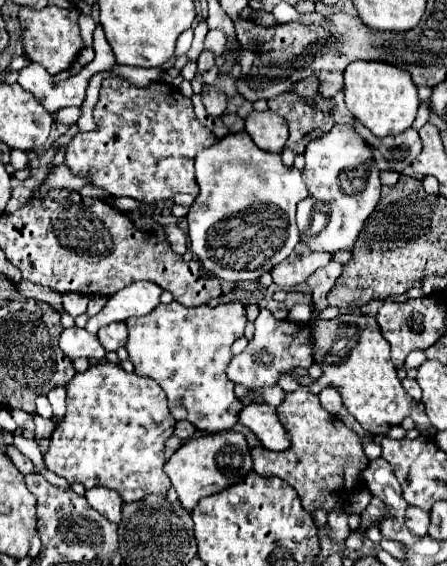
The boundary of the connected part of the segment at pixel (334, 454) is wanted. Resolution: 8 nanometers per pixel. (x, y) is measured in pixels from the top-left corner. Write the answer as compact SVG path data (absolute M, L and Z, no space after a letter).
M299 385L297 391L287 393L279 407L279 419L287 427L291 449L285 453L275 453L265 447L251 449L253 471L285 479L291 487L295 487L307 511L315 511L319 507L331 511L345 495L353 493L353 487L361 485L361 471L367 467L369 459L361 449L359 435L341 419L327 413L317 395L309 393L307 385Z

